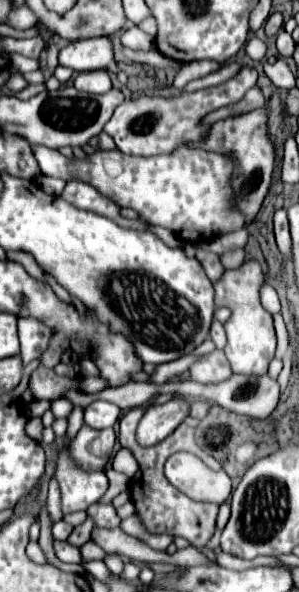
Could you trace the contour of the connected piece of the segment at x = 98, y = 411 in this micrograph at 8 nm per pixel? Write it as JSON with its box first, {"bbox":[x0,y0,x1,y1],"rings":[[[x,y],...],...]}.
{"bbox":[84,401,120,429],"rings":[[[94,401],[84,409],[84,423],[94,429],[112,427],[120,417],[120,409],[108,401]]]}

